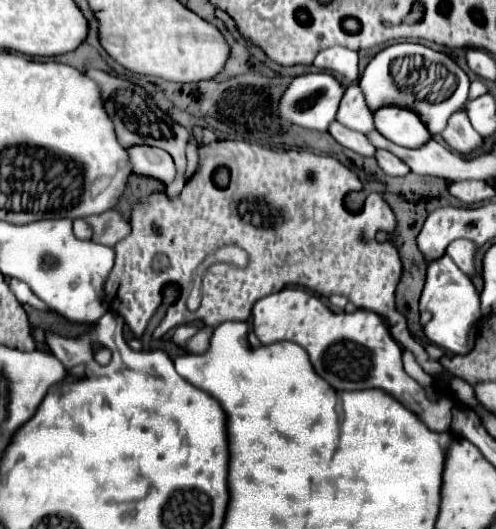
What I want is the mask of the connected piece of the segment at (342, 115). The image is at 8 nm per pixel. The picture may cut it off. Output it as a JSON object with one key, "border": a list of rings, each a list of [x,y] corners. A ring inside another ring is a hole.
{"border":[[[351,84],[345,88],[345,94],[341,98],[341,104],[339,104],[339,110],[337,110],[337,122],[351,128],[351,130],[357,130],[357,132],[363,132],[367,134],[367,130],[373,128],[373,118],[371,118],[371,110],[367,108],[365,104],[365,98],[359,90],[357,84]]]}

